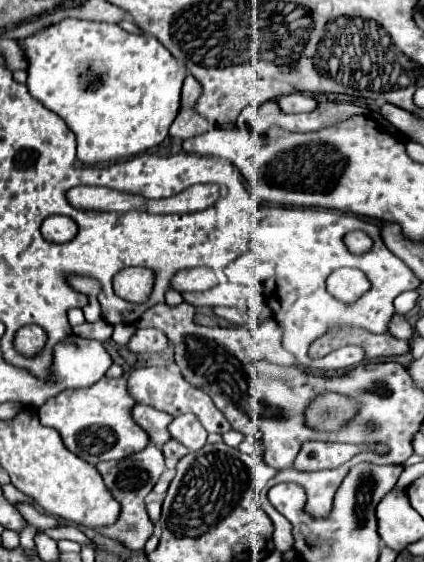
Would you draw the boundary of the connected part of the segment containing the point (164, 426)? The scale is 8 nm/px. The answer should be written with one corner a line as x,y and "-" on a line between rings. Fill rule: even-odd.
134,404
132,406
132,418
138,422
138,426
142,426
150,440
156,444
156,446
162,446
166,440
168,440
168,422
172,422
172,416
162,412
162,410
156,410
152,406
146,406
146,404

